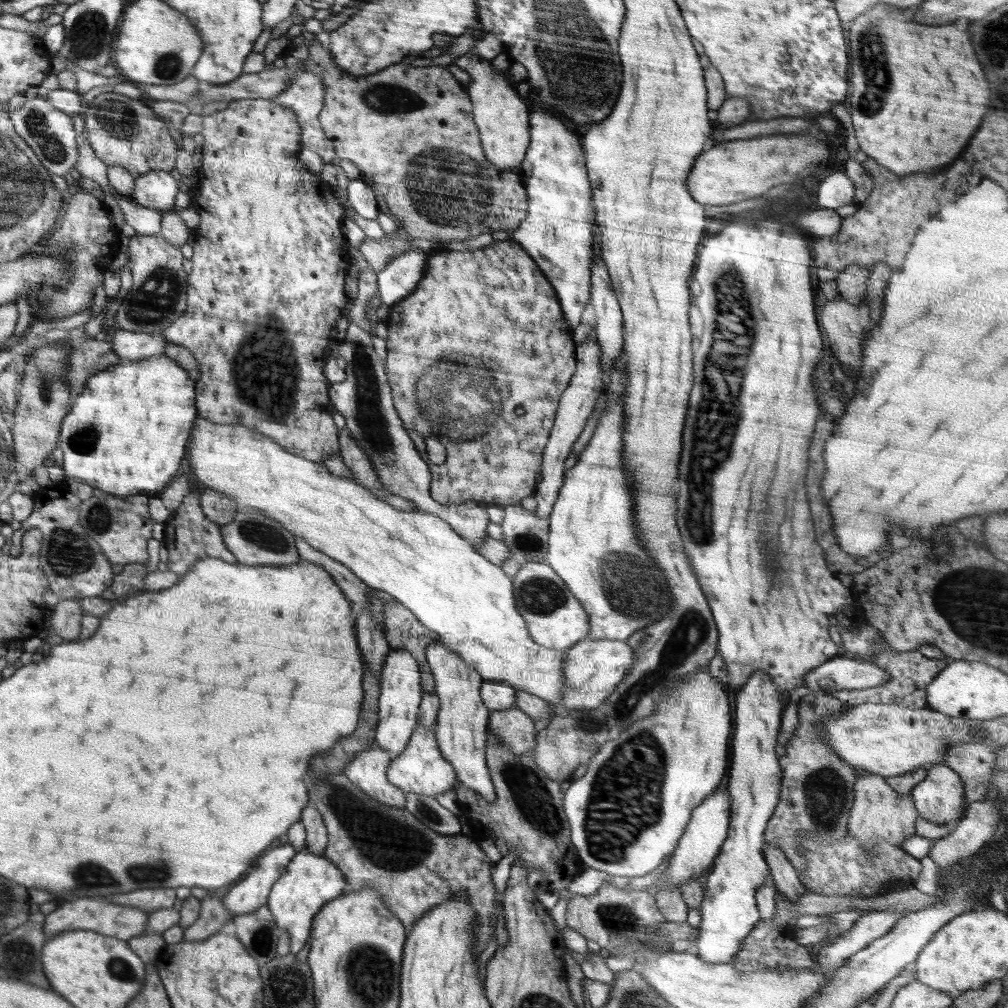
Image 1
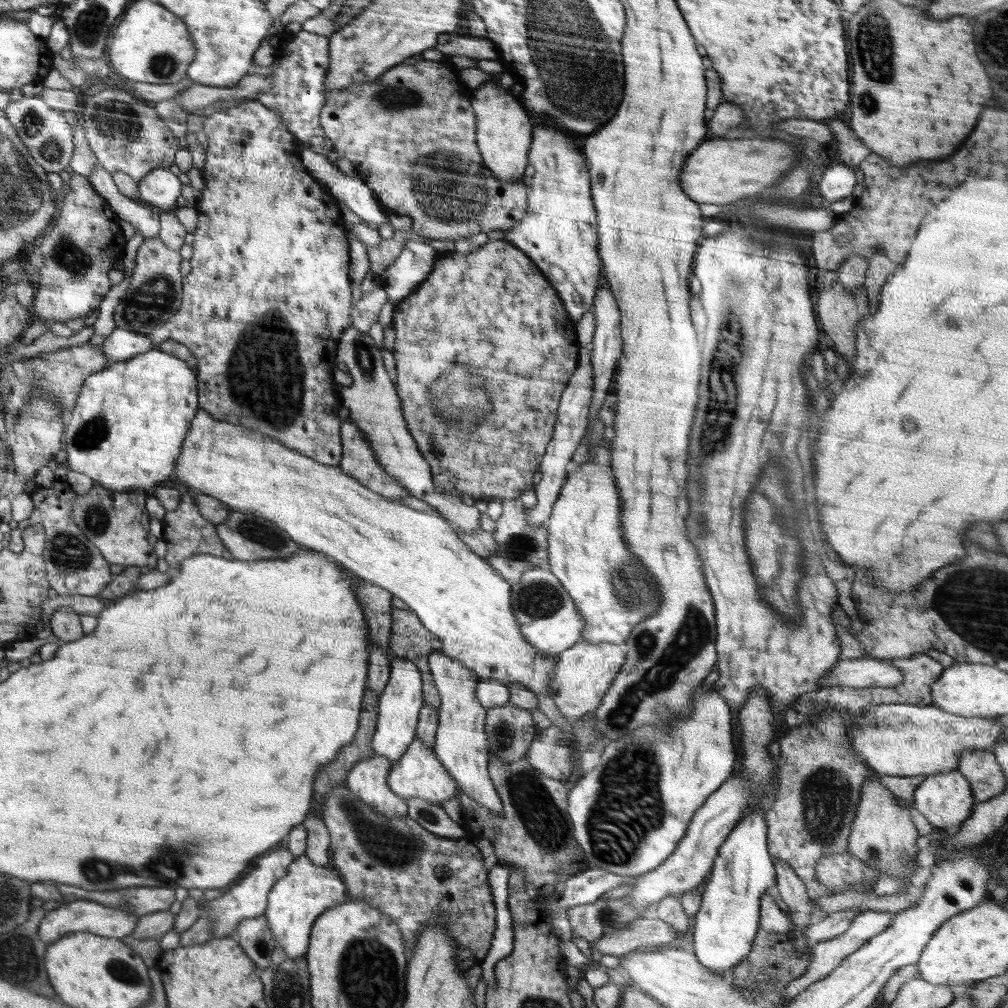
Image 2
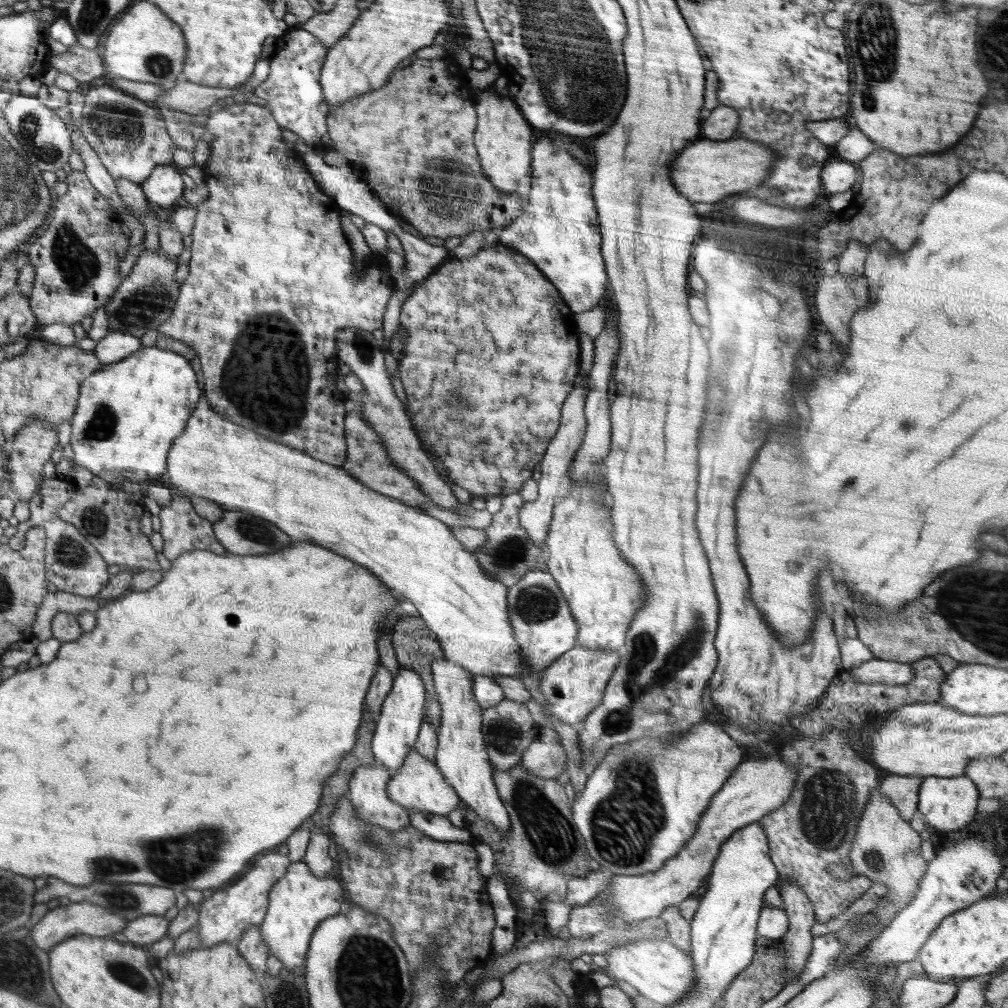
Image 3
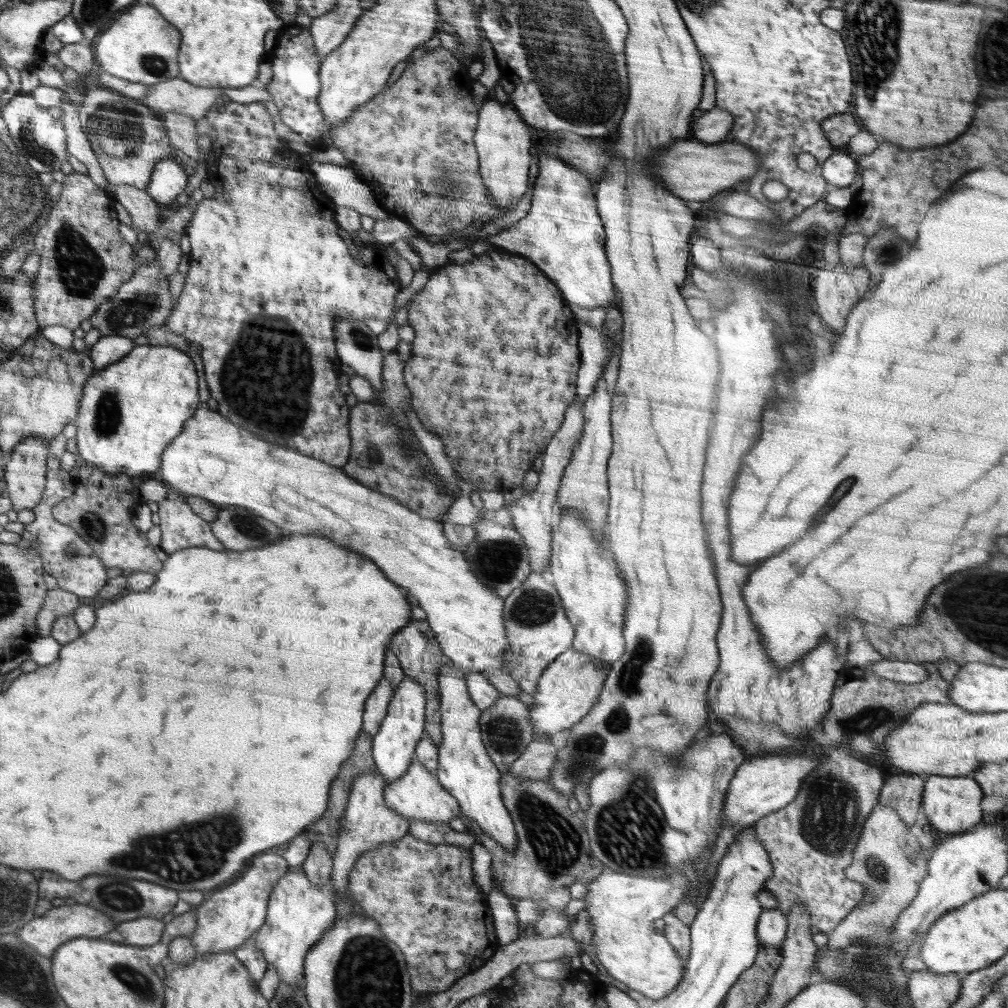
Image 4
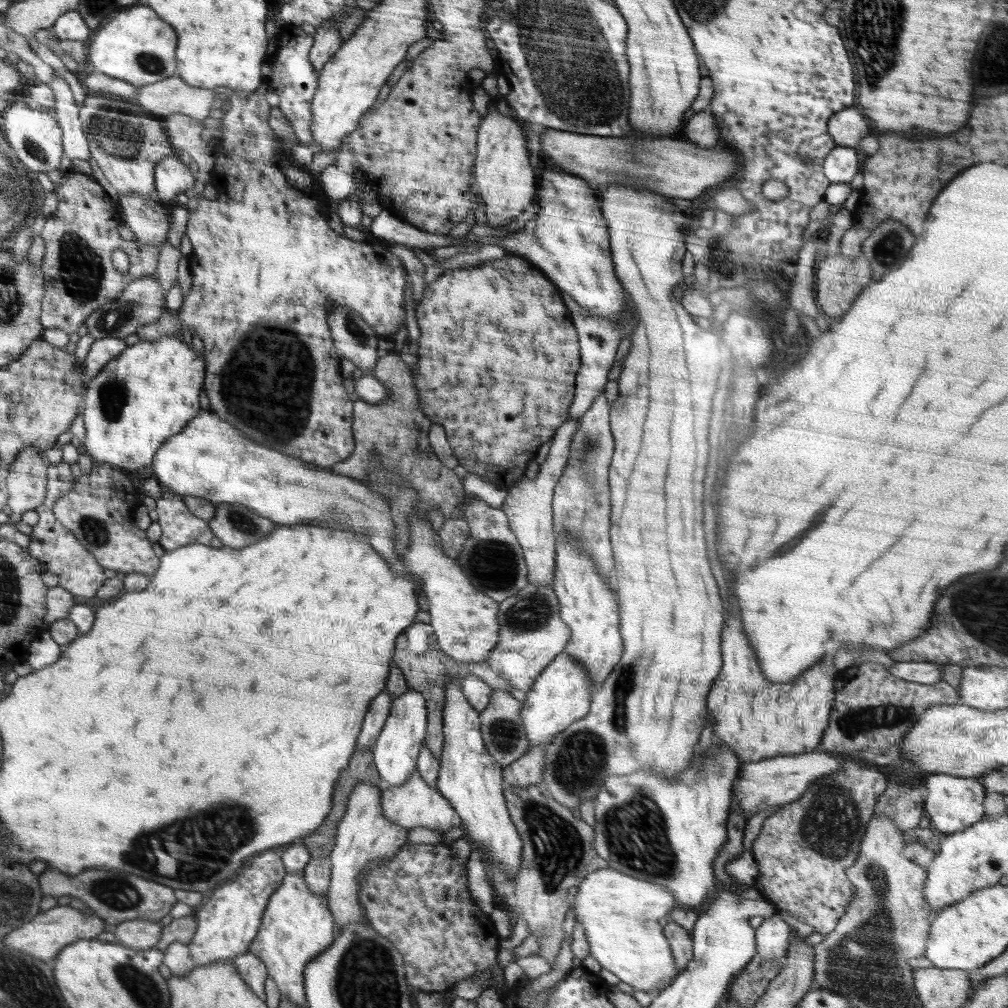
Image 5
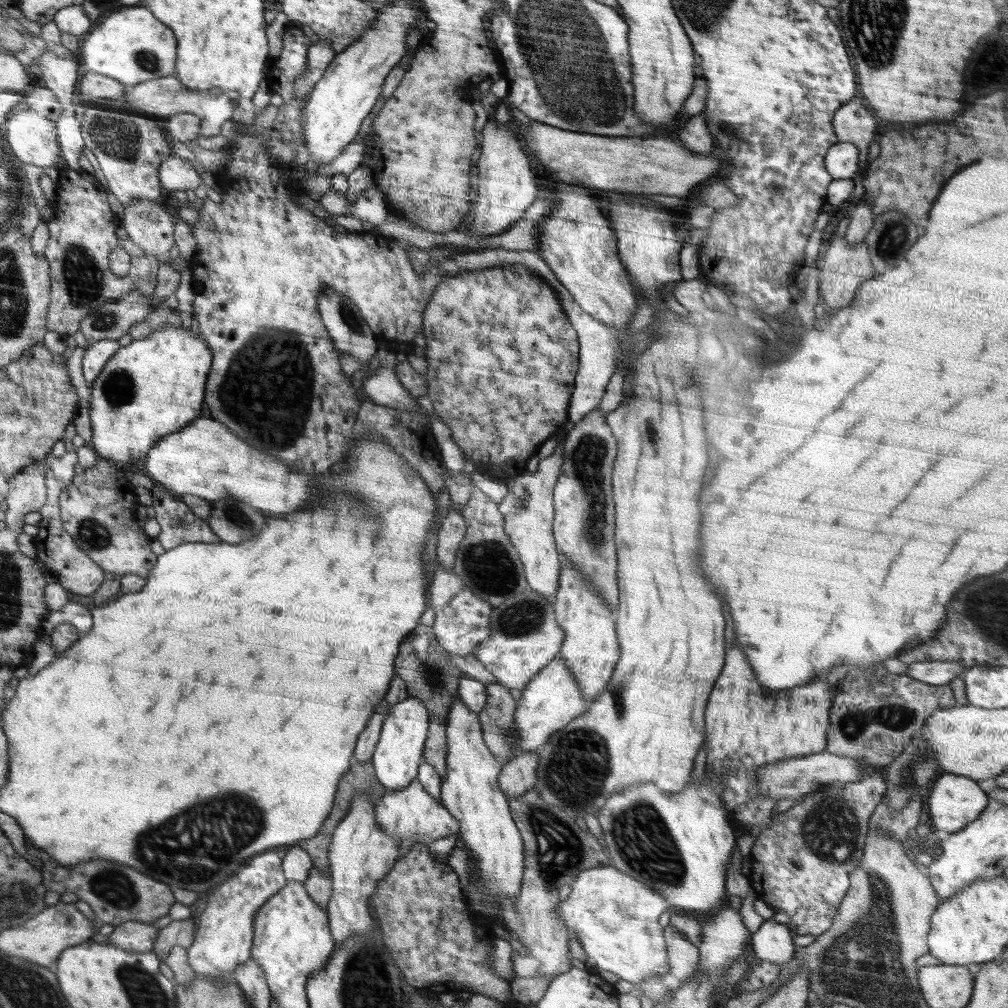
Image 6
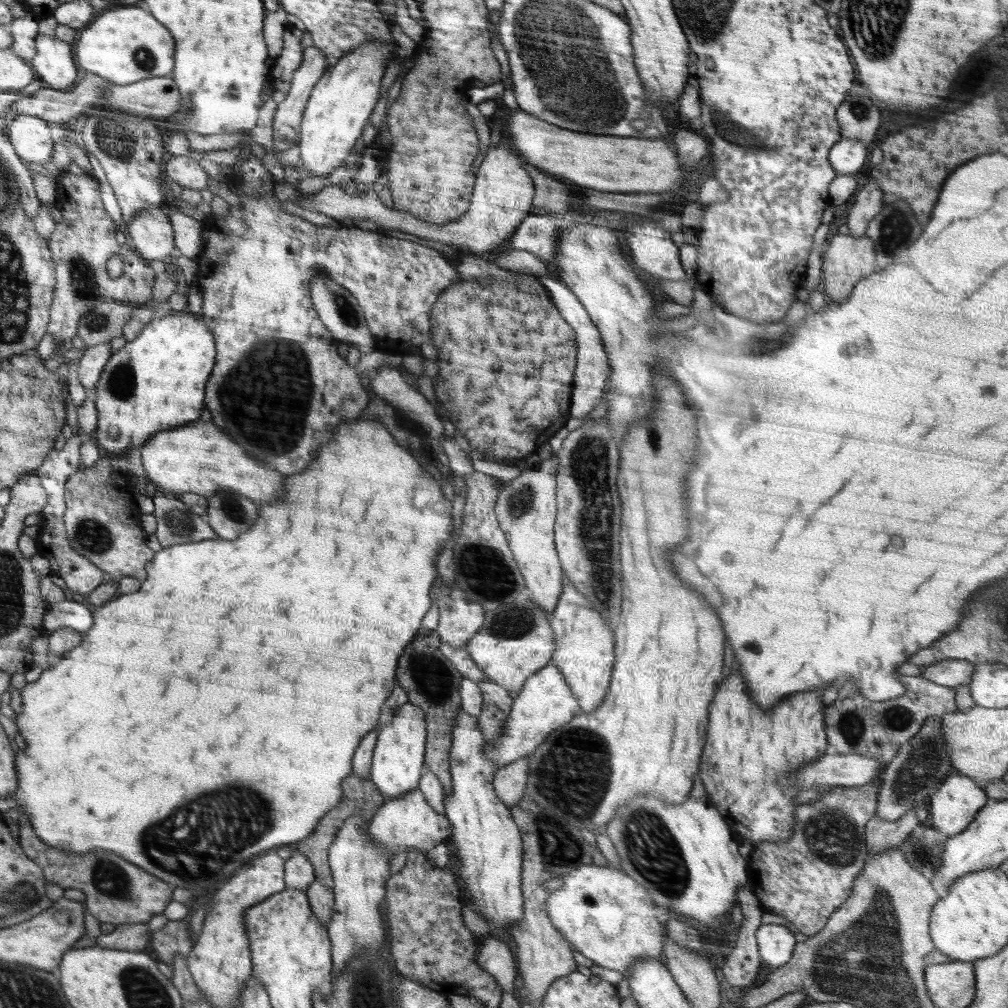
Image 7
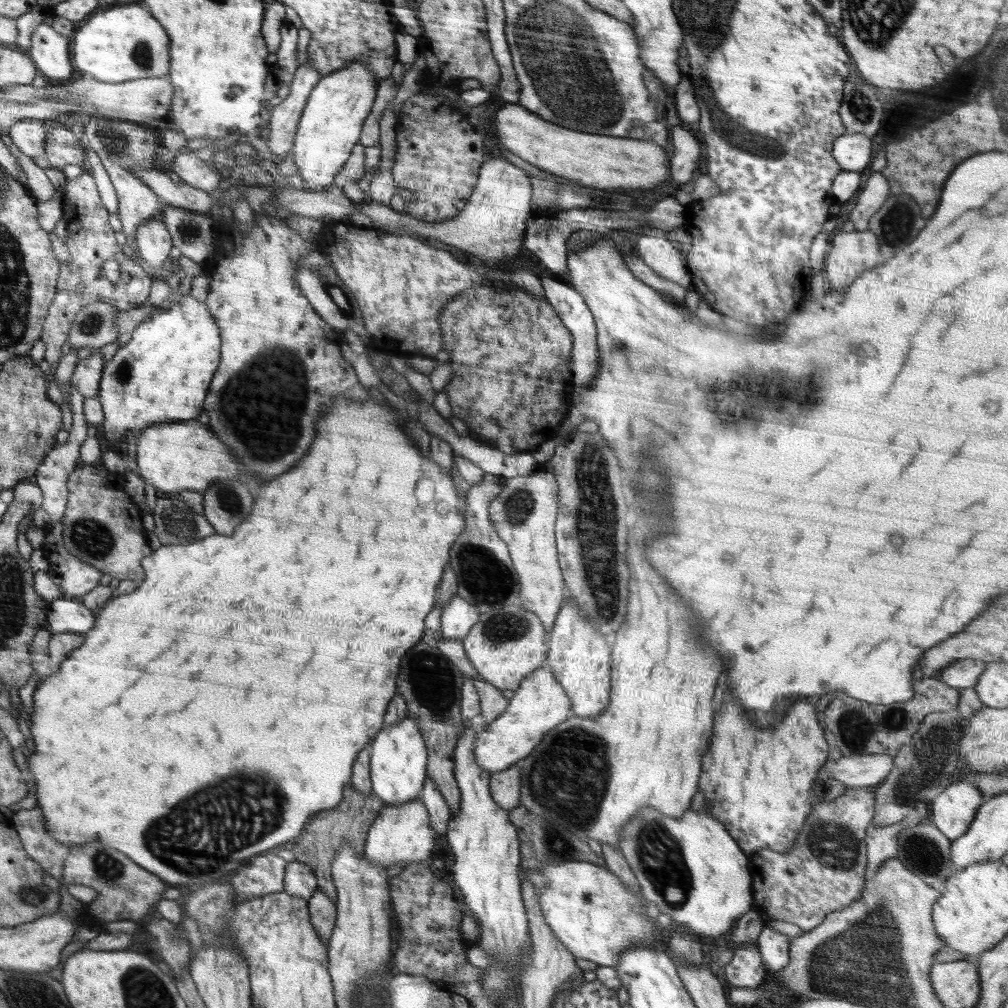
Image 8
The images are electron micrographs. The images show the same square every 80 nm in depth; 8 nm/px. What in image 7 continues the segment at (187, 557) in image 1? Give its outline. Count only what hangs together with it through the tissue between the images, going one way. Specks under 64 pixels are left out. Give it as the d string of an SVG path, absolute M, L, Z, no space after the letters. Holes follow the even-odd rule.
M157 489L152 497L155 510L157 530L153 535L158 548L214 540L217 531L206 521L205 517L194 514L190 507L176 498L167 498L168 492Z

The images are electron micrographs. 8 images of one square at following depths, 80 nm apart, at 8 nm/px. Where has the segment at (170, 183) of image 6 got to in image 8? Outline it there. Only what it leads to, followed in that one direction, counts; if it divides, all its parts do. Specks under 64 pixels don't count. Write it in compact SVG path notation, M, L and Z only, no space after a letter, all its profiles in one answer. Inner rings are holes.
M194 152L180 154L170 170L176 172L182 183L206 192L212 192L222 184L222 177L213 164L198 159Z

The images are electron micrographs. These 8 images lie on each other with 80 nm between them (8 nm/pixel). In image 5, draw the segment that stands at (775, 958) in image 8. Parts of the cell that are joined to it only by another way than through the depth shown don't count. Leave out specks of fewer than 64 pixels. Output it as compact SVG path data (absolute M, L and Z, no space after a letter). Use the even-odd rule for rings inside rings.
M778 911L764 918L755 928L757 953L769 959L784 959L791 938L792 928Z

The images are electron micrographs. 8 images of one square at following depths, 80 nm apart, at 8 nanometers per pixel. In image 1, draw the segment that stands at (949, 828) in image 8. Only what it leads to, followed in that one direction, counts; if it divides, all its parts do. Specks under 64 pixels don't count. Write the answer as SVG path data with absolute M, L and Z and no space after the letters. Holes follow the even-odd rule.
M945 764L932 766L927 775L909 792L920 817L936 824L956 824L965 815L965 786L962 779Z

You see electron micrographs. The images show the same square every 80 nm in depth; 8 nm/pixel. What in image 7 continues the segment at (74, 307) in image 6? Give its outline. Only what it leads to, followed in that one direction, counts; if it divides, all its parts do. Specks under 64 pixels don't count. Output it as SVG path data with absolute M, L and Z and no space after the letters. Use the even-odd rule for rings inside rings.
M66 170L56 178L57 197L53 205L62 213L62 222L48 238L49 250L53 253L56 266L56 290L53 294L53 304L49 310L48 334L54 335L62 344L64 340L70 340L77 335L77 328L81 318L100 303L118 301L124 305L132 305L138 308L146 302L153 300L154 270L142 260L142 276L134 276L132 268L140 268L140 260L126 258L126 254L120 254L120 244L114 238L114 222L106 214L102 200L100 200L100 186L92 176L86 173L71 174ZM118 254L124 263L124 272L119 278L142 278L140 280L140 292L136 292L136 286L130 288L130 280L118 280L110 278L106 274L106 262L110 256Z

